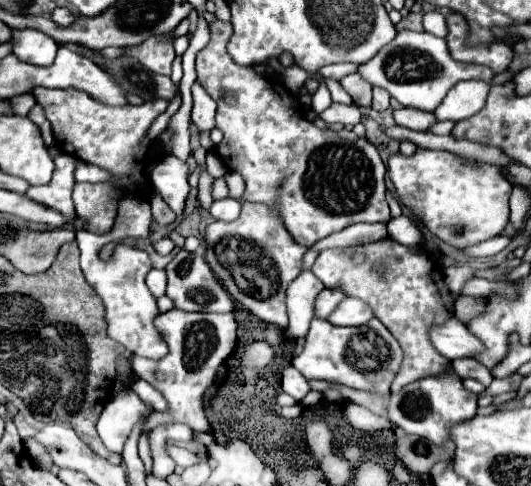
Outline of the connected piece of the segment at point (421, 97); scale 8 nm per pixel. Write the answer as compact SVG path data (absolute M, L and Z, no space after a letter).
M397 32L395 40L381 48L369 62L359 66L359 74L373 86L385 88L401 106L415 106L433 112L445 94L461 80L483 80L491 82L495 72L489 66L455 62L447 50L447 40L437 38L429 32Z

